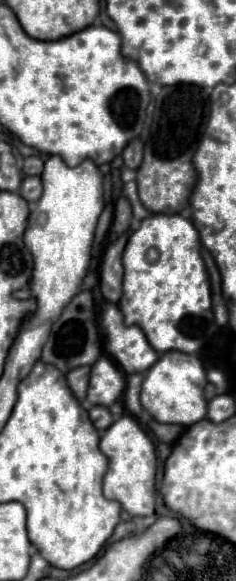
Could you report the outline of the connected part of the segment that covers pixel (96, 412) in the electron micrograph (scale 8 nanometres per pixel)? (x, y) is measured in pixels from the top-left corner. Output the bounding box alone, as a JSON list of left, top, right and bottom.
[90,407,112,431]

